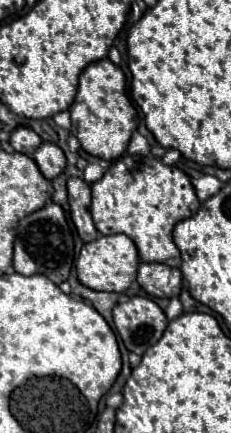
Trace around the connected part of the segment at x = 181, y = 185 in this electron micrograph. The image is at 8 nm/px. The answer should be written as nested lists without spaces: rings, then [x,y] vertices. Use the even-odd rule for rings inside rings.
[[[126,153],[110,165],[110,169],[104,173],[100,181],[92,183],[90,213],[96,229],[102,235],[116,235],[116,233],[128,235],[136,243],[138,255],[144,263],[166,263],[170,267],[180,267],[180,251],[172,241],[172,229],[174,229],[174,223],[178,223],[186,215],[192,215],[194,211],[198,211],[198,207],[200,207],[200,201],[194,193],[190,177],[176,167],[164,165],[156,157],[142,157],[142,155],[132,157]]]

